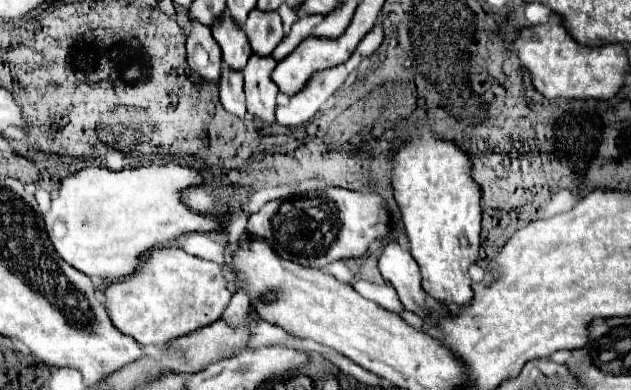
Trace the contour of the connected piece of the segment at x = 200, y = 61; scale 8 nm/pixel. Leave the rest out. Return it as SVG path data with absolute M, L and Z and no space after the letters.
M193 22L193 30L187 38L187 64L189 68L211 82L221 78L221 48L211 36L211 28Z

